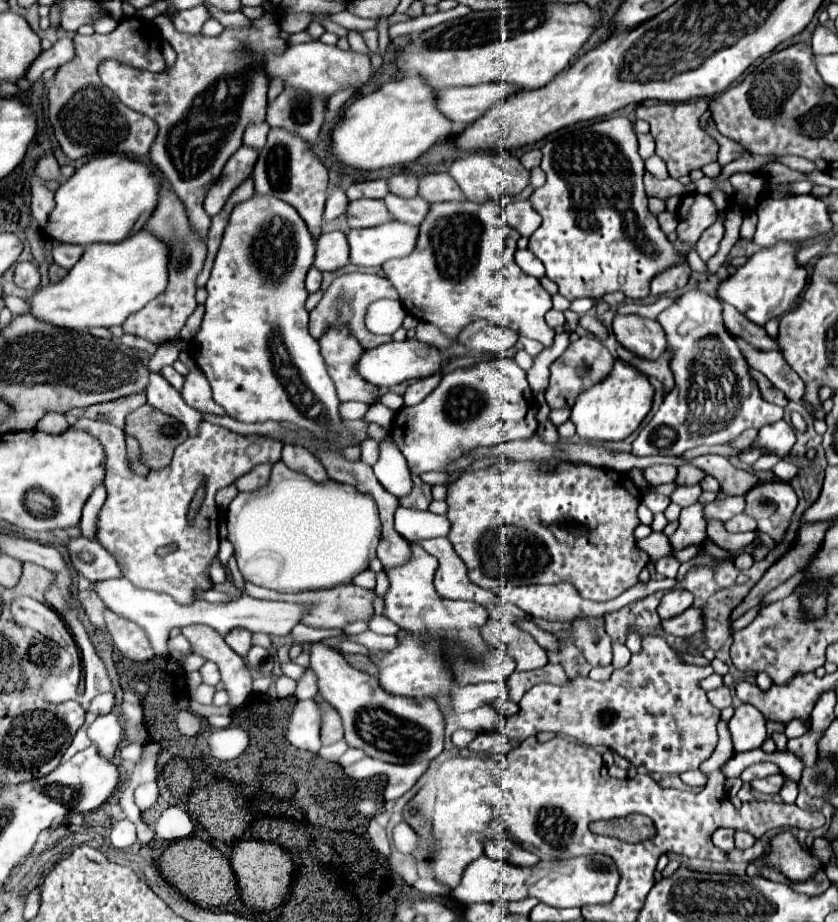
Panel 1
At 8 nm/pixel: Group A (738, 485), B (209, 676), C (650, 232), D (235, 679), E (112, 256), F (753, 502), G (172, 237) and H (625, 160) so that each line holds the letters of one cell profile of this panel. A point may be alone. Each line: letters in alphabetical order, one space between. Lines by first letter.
A
B
C H
D
E
F
G

